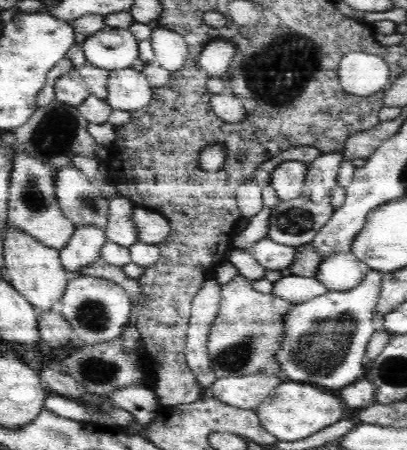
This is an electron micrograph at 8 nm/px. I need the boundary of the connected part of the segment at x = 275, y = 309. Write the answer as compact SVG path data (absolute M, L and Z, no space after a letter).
M235 276L228 283L221 285L221 300L219 301L218 315L211 322L210 331L207 333L207 355L210 358L211 371L217 378L228 377L230 374L245 376L253 373L277 374L284 381L287 377L275 363L272 355L274 350L280 348L280 334L283 328L280 319L287 313L294 303L290 303L272 293L262 293L253 288L253 282L244 276Z

